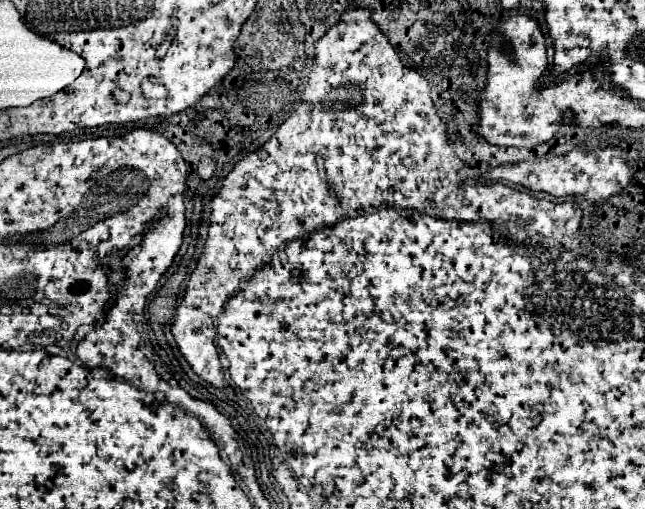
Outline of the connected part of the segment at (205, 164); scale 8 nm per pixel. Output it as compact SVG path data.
M202 157L198 164L198 175L201 180L210 179L215 171L215 160L209 157Z

